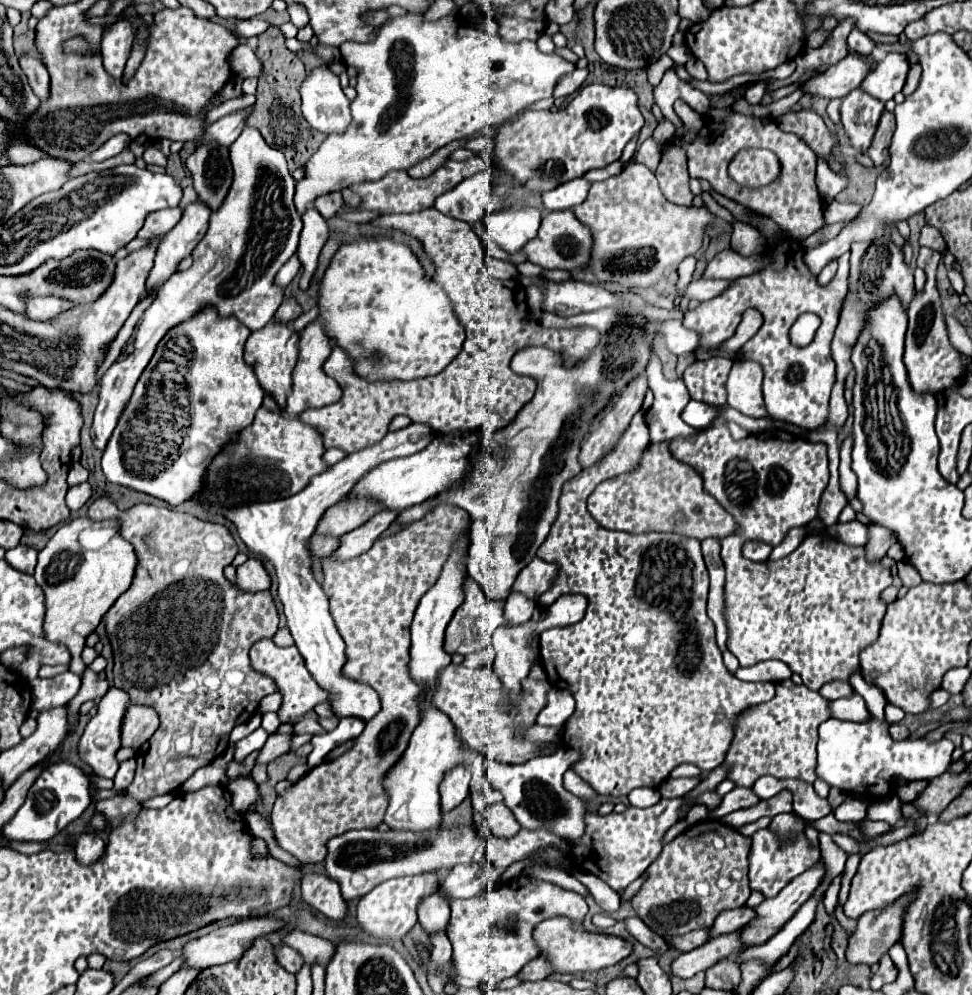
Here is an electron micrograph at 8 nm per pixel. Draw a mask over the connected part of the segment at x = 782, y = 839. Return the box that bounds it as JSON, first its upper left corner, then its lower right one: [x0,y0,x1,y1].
[748,829,820,898]

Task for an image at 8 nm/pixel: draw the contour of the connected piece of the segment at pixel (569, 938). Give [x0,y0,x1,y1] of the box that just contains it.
[534,918,632,972]

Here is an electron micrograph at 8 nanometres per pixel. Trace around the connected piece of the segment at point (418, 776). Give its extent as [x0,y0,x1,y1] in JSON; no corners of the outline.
[384,704,480,832]

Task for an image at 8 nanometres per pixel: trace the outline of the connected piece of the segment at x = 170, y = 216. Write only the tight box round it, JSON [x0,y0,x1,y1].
[137,208,182,238]

